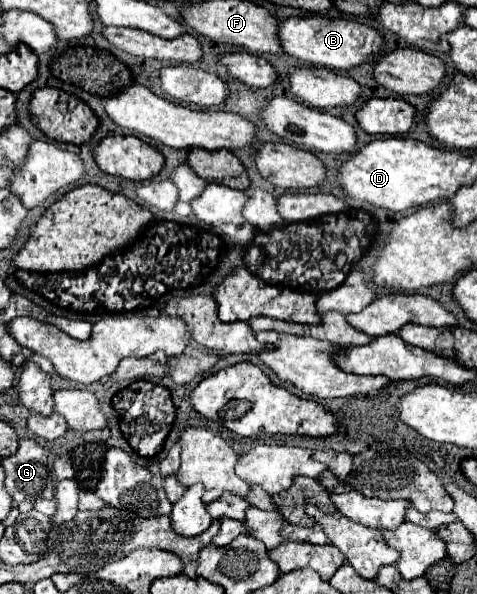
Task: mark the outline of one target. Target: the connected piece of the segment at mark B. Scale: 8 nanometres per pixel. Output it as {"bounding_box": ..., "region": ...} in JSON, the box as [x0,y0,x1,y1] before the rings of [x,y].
{"bounding_box":[279,16,383,70],"region":[[[307,16],[307,18],[285,18],[279,22],[279,42],[285,54],[297,58],[301,64],[323,66],[331,70],[355,68],[373,58],[383,46],[383,38],[371,26],[365,26],[355,20],[343,18],[325,18],[325,16]]]}

